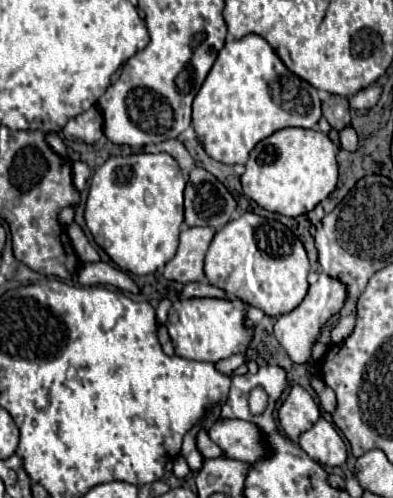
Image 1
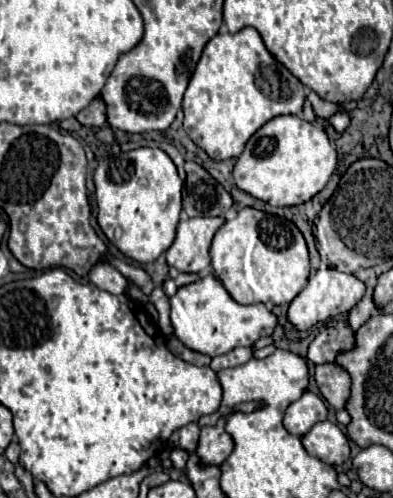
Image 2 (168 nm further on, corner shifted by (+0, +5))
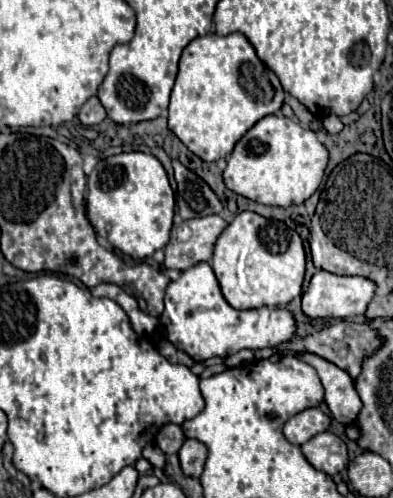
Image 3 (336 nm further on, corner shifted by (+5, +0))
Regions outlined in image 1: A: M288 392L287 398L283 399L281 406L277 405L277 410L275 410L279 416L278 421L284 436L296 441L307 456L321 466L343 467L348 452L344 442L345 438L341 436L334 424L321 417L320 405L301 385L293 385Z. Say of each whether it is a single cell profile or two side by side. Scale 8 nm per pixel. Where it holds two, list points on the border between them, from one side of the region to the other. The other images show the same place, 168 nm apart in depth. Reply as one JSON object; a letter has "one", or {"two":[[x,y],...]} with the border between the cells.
{"A":{"two":[[320,416],[297,438],[297,441]]}}

